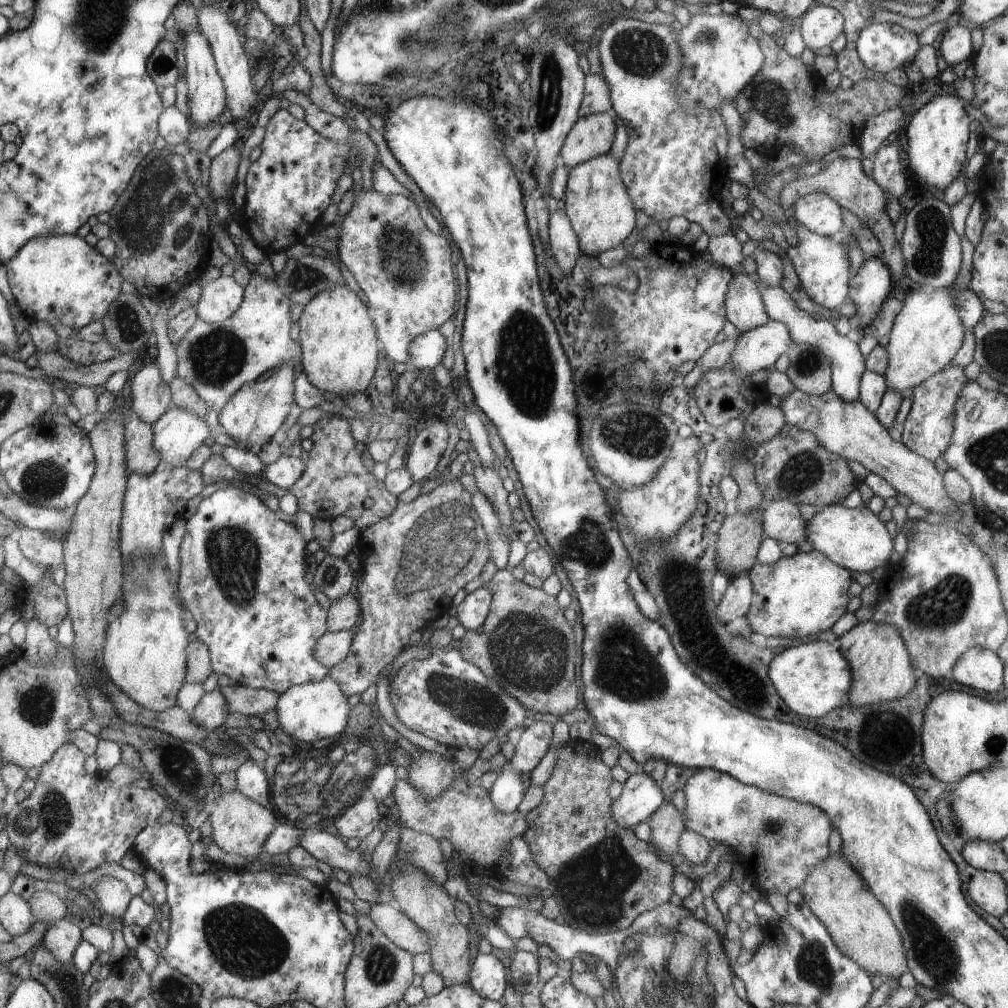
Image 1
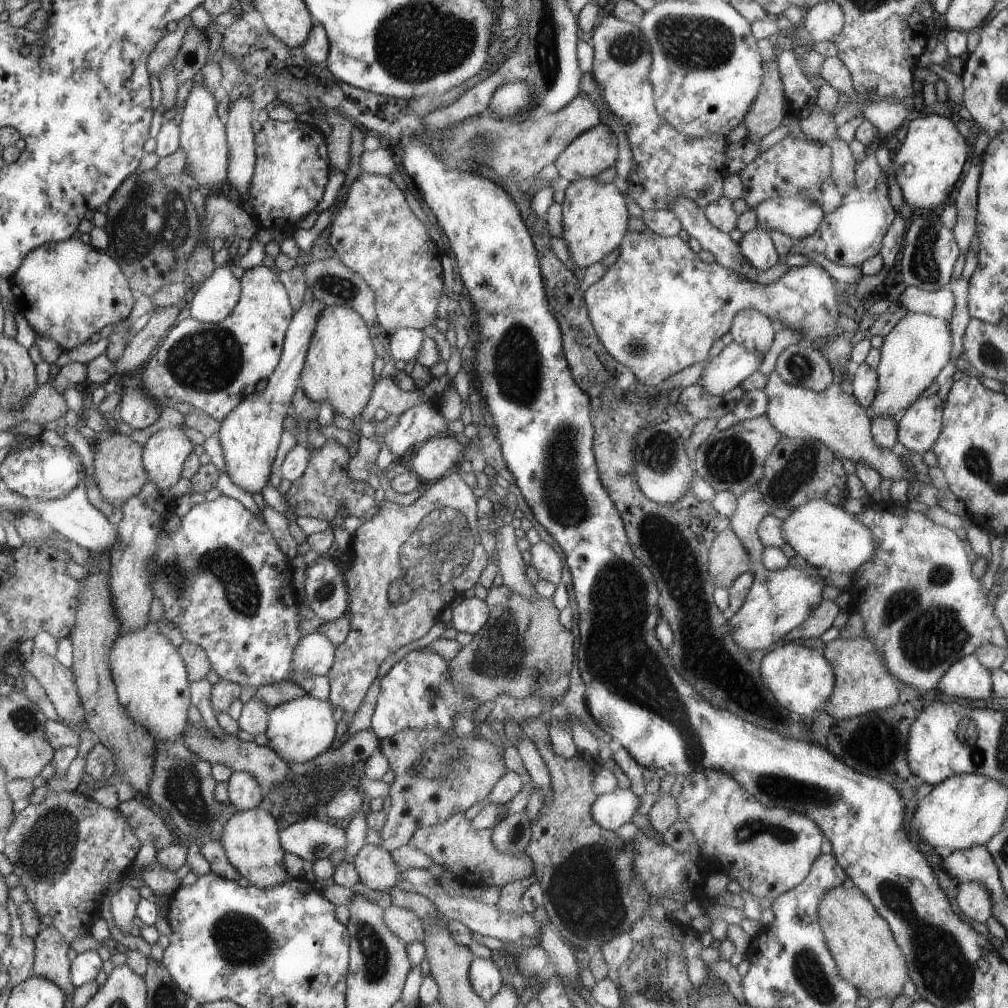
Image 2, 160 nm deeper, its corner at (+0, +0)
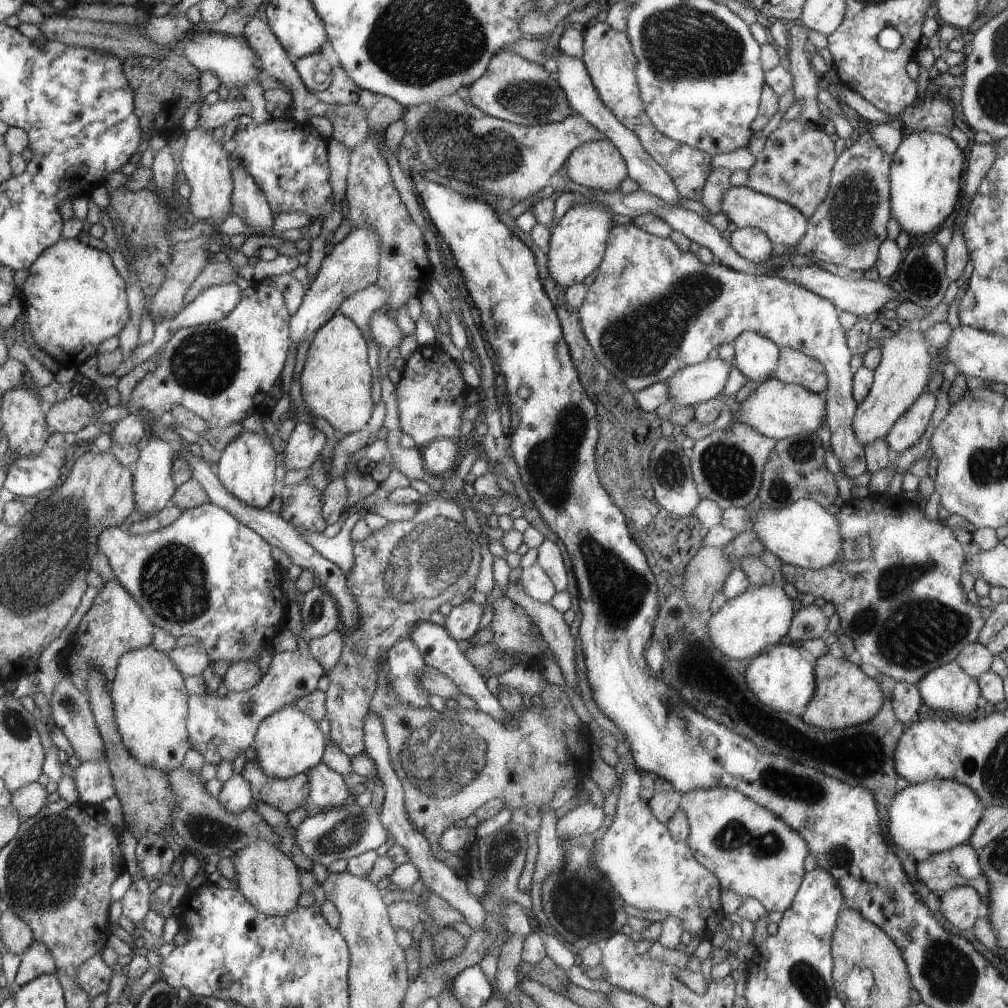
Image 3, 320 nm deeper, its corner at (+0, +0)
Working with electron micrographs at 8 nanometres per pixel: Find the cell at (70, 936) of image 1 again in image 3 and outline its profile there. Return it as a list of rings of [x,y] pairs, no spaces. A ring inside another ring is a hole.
[[[32,941],[32,944],[21,954],[21,963],[14,978],[14,985],[20,988],[43,974],[55,973],[56,963],[50,951],[43,944]]]

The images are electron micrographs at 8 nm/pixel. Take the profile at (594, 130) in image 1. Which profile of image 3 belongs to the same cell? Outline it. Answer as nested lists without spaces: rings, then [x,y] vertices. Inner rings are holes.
[[[609,139],[581,144],[565,162],[569,179],[592,191],[613,193],[628,176],[628,164]]]

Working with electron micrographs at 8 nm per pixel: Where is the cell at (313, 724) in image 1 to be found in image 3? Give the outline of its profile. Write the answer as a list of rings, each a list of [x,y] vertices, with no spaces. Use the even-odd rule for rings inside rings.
[[[288,705],[261,722],[253,746],[258,767],[266,776],[289,779],[300,773],[306,774],[320,762],[324,754],[324,734],[318,730],[312,716],[294,705]]]

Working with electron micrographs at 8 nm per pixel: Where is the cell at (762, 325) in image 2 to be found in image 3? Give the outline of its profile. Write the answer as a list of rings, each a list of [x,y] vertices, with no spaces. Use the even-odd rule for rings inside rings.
[[[744,331],[733,342],[733,364],[748,380],[767,381],[775,376],[779,346],[761,334]]]

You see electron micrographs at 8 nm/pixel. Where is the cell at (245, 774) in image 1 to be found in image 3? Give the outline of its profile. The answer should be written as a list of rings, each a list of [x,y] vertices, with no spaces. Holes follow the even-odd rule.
[[[231,776],[223,782],[217,799],[222,808],[233,815],[246,813],[254,801],[250,785],[242,776]]]

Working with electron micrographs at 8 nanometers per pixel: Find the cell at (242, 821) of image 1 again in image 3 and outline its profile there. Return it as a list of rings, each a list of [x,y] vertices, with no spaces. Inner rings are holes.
[[[256,839],[234,854],[237,888],[258,911],[273,917],[294,910],[303,892],[294,862],[278,849],[269,840]]]

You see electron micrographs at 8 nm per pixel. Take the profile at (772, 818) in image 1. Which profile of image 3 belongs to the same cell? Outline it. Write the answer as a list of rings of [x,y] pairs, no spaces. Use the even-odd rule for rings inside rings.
[[[716,787],[713,789],[696,789],[689,793],[684,793],[680,801],[680,809],[684,809],[689,820],[689,835],[687,838],[688,846],[693,850],[694,858],[702,863],[717,879],[722,891],[730,891],[742,898],[752,897],[759,900],[768,913],[772,911],[784,912],[794,900],[795,894],[800,888],[800,883],[804,878],[804,860],[810,853],[806,841],[793,828],[790,828],[781,818],[778,818],[773,812],[767,808],[756,804],[752,799],[746,798],[740,791],[733,791],[724,787]]]

